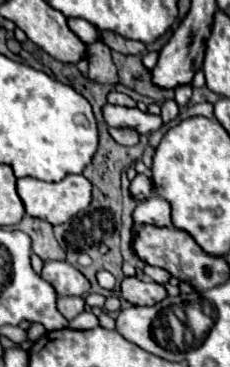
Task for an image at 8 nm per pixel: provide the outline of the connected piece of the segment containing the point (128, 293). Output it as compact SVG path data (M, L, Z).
M124 277L122 297L132 305L156 305L166 297L166 289L154 281L140 281L138 277Z

